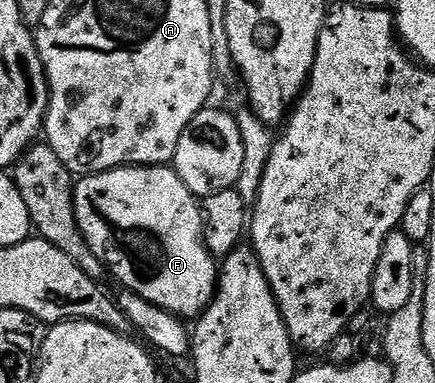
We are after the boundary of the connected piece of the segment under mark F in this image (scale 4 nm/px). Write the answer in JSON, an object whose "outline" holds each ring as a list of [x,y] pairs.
{"outline":[[[126,166],[94,176],[82,176],[76,181],[73,202],[78,228],[87,246],[102,260],[111,276],[113,274],[122,284],[122,289],[182,318],[196,318],[209,307],[217,292],[219,264],[207,250],[202,205],[198,197],[183,186],[183,178],[179,178],[172,167]]]}

